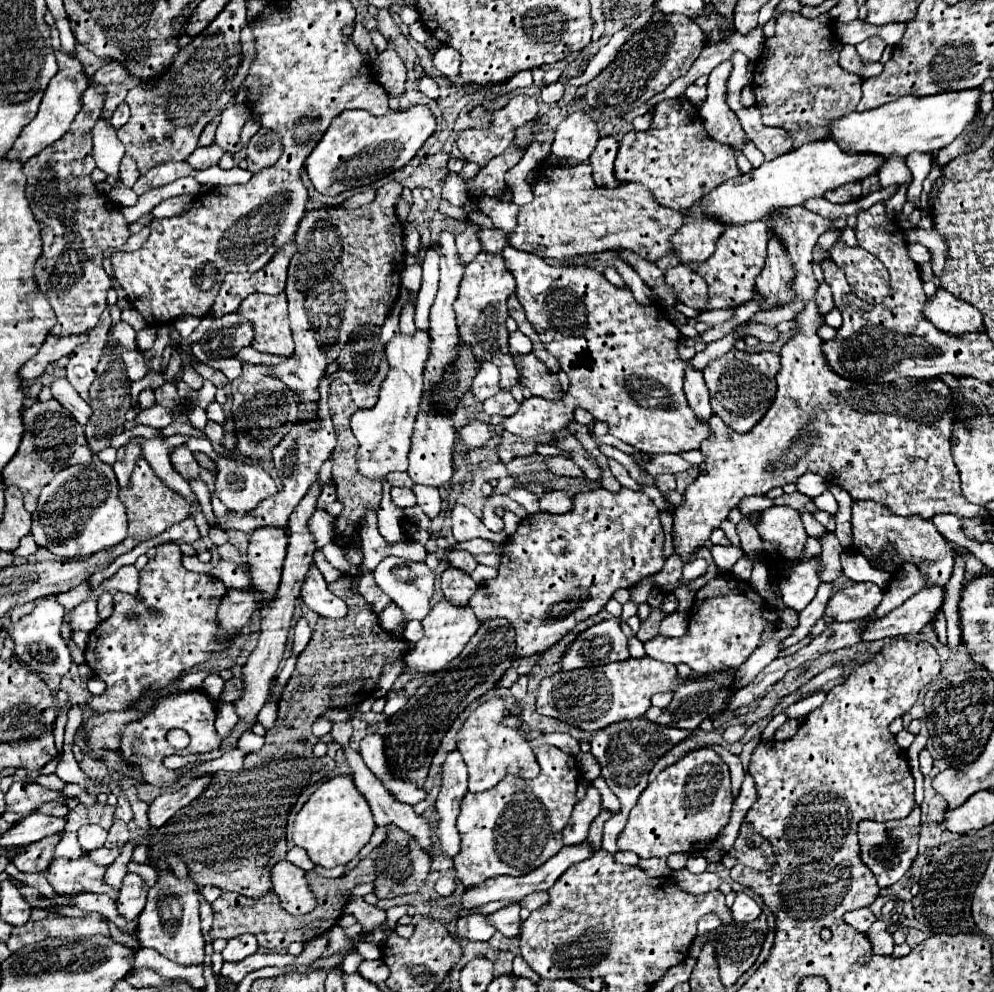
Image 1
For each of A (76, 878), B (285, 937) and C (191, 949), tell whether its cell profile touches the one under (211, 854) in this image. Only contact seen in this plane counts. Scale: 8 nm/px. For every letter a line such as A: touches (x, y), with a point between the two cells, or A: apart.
A: apart
B: touches (247, 896)
C: touches (194, 881)

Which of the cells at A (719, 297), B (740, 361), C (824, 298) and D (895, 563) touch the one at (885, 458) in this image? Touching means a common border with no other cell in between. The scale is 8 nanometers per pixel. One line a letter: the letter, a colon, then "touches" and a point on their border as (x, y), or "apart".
A: touches (770, 224)
B: touches (763, 415)
C: touches (816, 304)
D: touches (892, 510)

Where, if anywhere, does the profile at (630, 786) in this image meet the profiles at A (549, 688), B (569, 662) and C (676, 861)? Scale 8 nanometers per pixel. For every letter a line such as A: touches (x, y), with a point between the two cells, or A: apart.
A: touches (616, 722)
B: apart
C: apart

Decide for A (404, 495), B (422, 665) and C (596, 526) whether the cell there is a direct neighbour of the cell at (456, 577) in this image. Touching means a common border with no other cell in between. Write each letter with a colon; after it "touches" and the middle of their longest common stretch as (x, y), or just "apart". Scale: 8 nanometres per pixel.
A: apart
B: touches (455, 604)
C: touches (473, 595)

